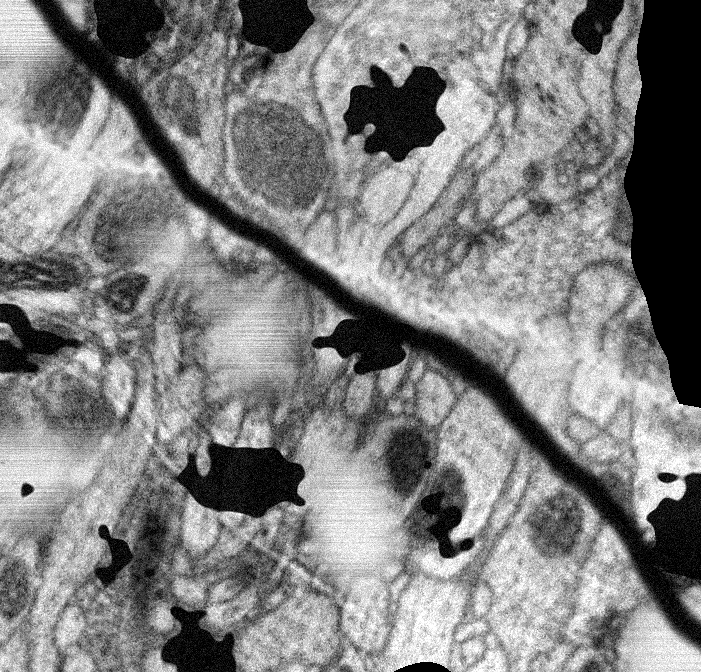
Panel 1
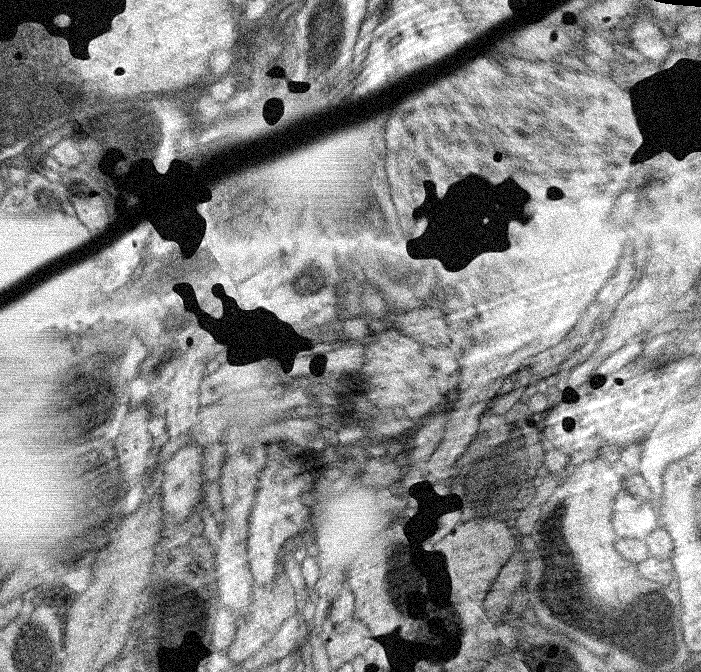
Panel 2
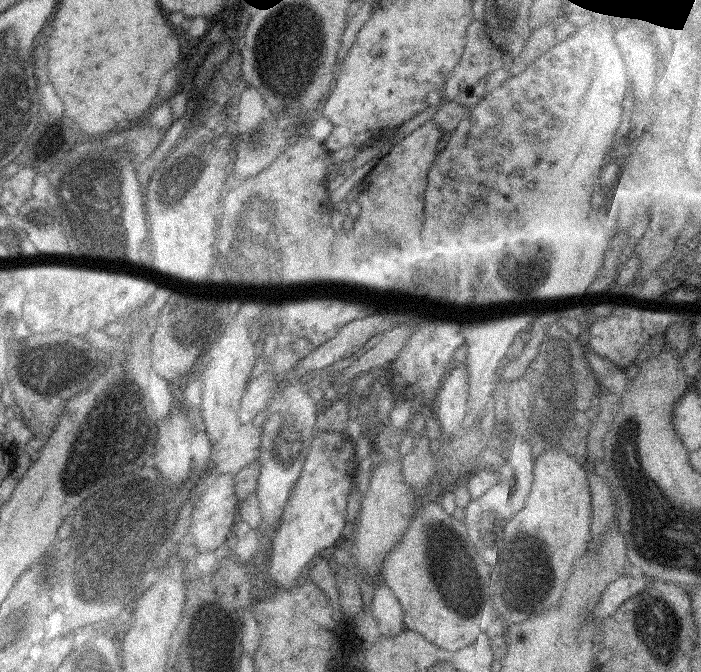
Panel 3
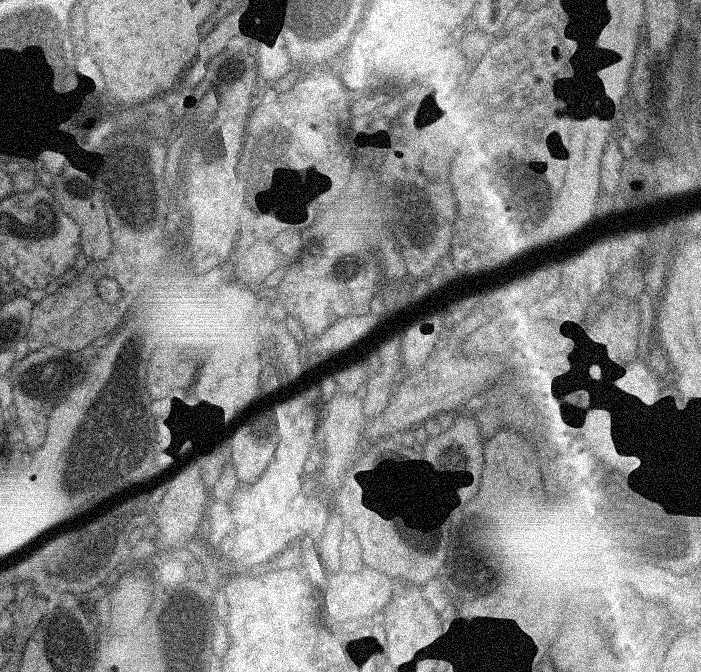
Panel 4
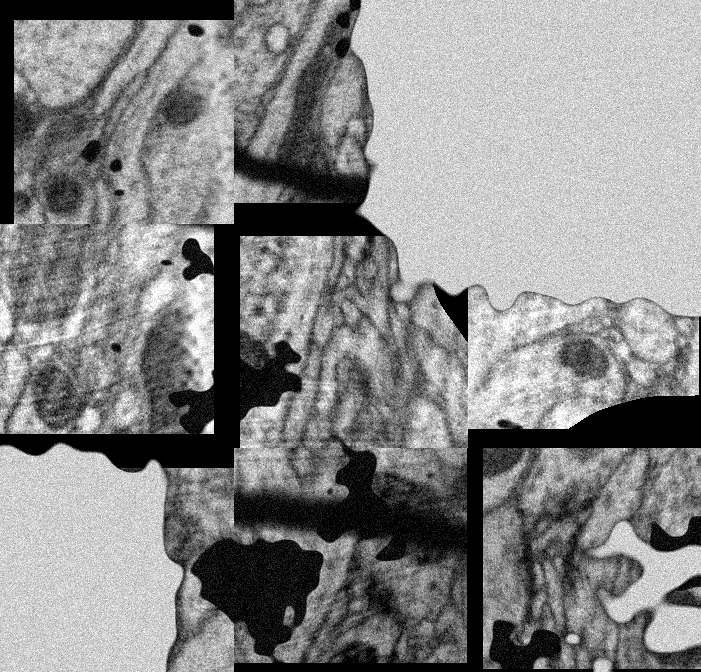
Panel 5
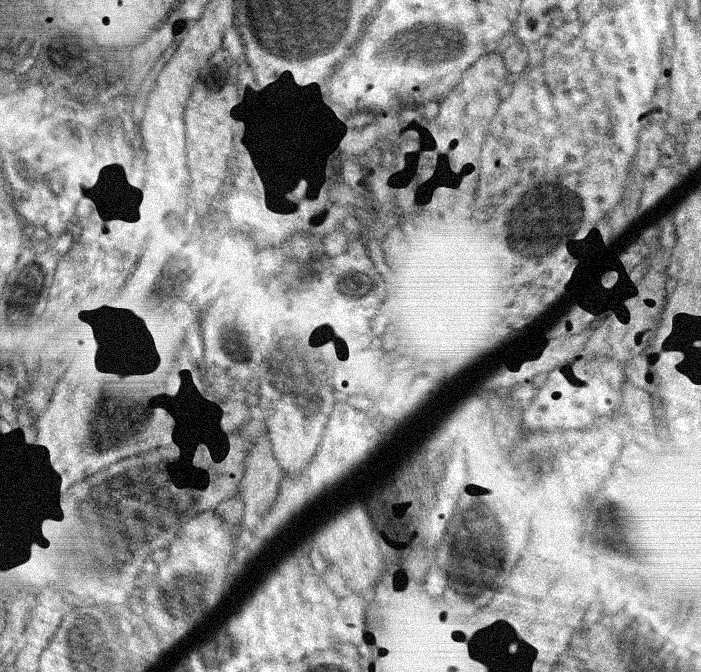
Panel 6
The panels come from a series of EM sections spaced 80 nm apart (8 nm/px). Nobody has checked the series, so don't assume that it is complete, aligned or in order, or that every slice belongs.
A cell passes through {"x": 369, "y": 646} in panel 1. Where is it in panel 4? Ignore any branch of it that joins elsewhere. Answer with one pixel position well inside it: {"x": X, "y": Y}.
{"x": 414, "y": 637}

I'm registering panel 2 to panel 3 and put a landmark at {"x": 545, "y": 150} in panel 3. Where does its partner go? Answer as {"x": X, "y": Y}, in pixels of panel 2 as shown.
{"x": 540, "y": 158}

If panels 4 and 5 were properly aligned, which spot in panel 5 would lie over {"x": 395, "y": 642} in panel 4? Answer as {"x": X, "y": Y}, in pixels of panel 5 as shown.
{"x": 634, "y": 338}

